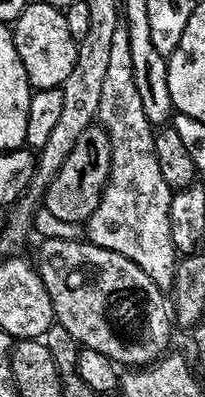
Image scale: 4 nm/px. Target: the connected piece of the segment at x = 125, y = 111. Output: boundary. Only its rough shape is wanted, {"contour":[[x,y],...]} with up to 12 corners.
{"contour":[[124,26],[97,120],[111,142],[90,244],[172,289],[175,192],[159,174]]}

